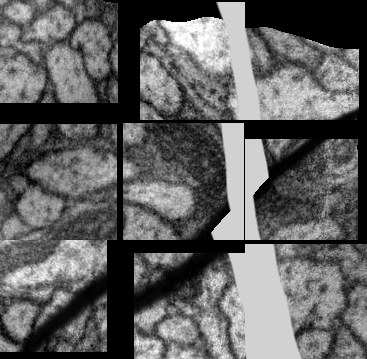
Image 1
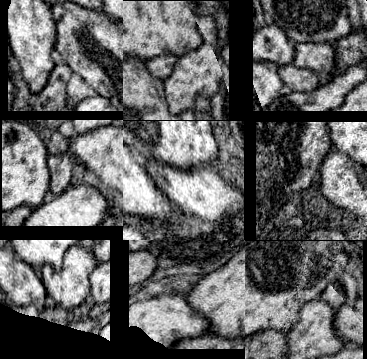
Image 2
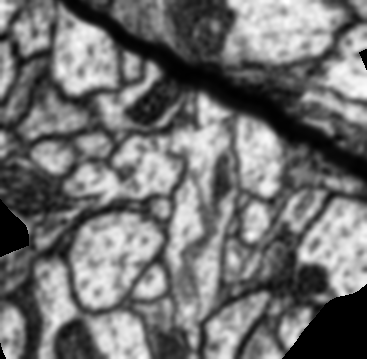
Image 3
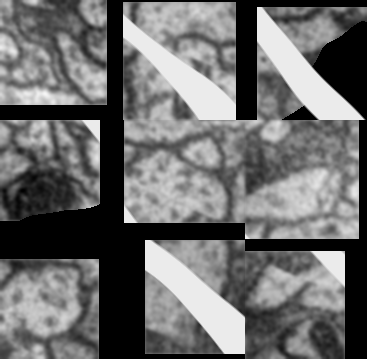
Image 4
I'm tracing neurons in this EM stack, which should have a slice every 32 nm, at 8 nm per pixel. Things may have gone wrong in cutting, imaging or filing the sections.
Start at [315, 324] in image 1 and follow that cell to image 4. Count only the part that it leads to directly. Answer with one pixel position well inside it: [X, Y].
[44, 304]

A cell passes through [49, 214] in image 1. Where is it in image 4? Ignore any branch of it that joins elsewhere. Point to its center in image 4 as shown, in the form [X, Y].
[0, 47]

